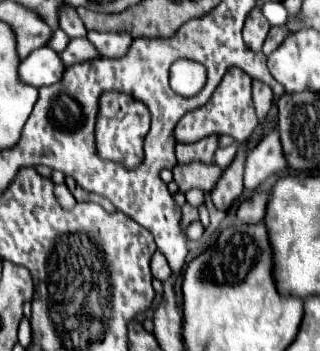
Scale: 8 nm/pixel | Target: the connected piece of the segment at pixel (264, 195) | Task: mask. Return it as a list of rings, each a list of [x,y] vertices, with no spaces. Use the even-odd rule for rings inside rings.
[[[255,192],[251,198],[241,202],[237,210],[237,218],[243,224],[257,224],[265,218],[267,204],[269,204],[269,192]]]

